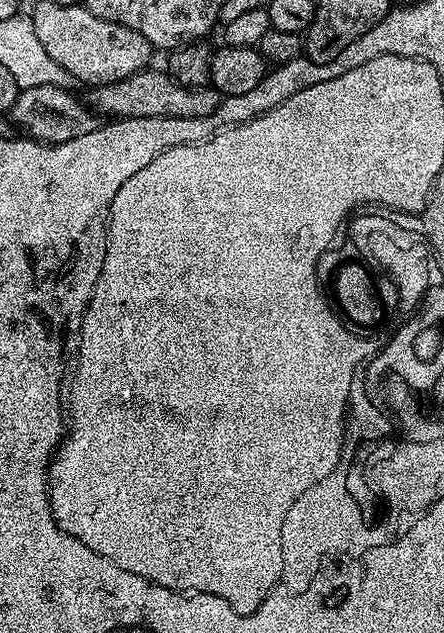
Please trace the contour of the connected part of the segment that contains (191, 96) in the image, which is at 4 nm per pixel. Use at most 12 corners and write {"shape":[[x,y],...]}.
{"shape":[[149,67],[94,85],[86,104],[108,119],[198,119],[218,111],[211,84],[186,87]]}

